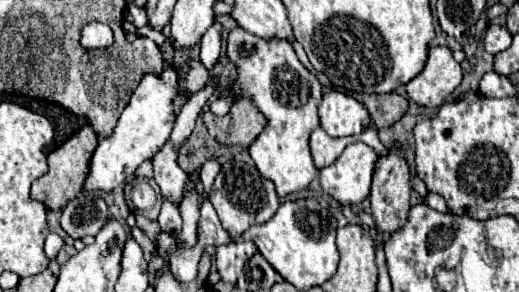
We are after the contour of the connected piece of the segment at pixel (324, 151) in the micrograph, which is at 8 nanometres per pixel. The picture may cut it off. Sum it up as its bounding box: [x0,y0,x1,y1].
[310,128,358,170]

